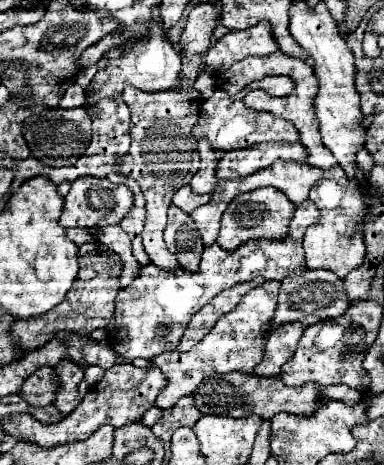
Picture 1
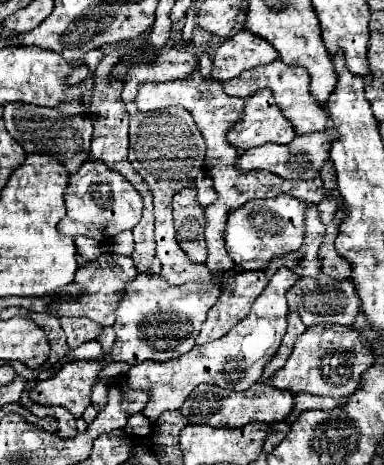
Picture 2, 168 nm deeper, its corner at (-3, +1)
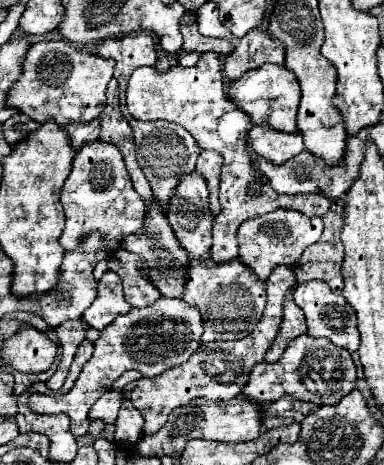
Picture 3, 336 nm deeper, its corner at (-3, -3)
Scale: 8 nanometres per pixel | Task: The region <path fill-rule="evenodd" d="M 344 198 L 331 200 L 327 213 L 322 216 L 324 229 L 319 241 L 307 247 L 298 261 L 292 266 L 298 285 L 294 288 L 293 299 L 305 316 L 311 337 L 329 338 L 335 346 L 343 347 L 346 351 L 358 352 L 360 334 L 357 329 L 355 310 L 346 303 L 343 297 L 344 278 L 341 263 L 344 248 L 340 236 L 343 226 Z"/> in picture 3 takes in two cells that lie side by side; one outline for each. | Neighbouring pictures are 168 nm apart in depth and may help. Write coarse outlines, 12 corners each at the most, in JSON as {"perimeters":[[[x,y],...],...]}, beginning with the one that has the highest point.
{"perimeters":[[[344,198],[331,200],[319,241],[292,266],[298,284],[311,280],[343,292],[340,236]],[[327,283],[298,284],[293,299],[311,337],[358,352],[355,310]]]}

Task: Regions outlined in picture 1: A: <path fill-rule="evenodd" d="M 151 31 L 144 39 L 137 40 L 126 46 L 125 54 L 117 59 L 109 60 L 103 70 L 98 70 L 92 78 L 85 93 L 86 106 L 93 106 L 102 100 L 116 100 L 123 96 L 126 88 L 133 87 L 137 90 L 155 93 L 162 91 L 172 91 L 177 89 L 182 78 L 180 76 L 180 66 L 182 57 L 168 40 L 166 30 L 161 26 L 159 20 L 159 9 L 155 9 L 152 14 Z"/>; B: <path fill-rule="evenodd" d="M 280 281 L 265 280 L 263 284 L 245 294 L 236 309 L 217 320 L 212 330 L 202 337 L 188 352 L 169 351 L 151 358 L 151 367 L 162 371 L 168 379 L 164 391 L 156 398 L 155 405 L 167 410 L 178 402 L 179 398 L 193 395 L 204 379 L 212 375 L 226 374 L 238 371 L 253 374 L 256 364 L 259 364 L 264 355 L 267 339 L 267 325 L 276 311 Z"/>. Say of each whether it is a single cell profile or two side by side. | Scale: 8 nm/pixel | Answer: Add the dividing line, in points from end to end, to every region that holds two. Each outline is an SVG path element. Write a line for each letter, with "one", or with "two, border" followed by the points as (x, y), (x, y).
A: one
B: one

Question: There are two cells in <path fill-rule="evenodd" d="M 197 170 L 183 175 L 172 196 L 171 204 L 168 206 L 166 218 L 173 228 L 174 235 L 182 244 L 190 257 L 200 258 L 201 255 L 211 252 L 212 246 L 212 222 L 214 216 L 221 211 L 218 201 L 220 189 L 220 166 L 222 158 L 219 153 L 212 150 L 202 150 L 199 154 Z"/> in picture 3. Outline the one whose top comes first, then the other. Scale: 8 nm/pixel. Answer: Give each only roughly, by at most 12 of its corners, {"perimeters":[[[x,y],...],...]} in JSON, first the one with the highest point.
{"perimeters":[[[212,150],[199,154],[197,172],[205,178],[209,209],[221,211],[218,201],[222,158]],[[183,175],[166,218],[190,257],[211,252],[205,178]]]}

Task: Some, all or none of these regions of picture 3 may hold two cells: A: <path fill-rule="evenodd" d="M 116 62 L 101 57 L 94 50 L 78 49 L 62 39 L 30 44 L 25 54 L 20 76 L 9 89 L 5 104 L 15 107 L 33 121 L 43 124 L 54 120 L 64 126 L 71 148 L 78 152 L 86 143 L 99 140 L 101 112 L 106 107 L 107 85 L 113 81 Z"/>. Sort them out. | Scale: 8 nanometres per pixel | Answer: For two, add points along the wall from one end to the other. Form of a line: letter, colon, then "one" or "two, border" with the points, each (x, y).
A: two, border (97, 118), (84, 123), (78, 121), (64, 126)

